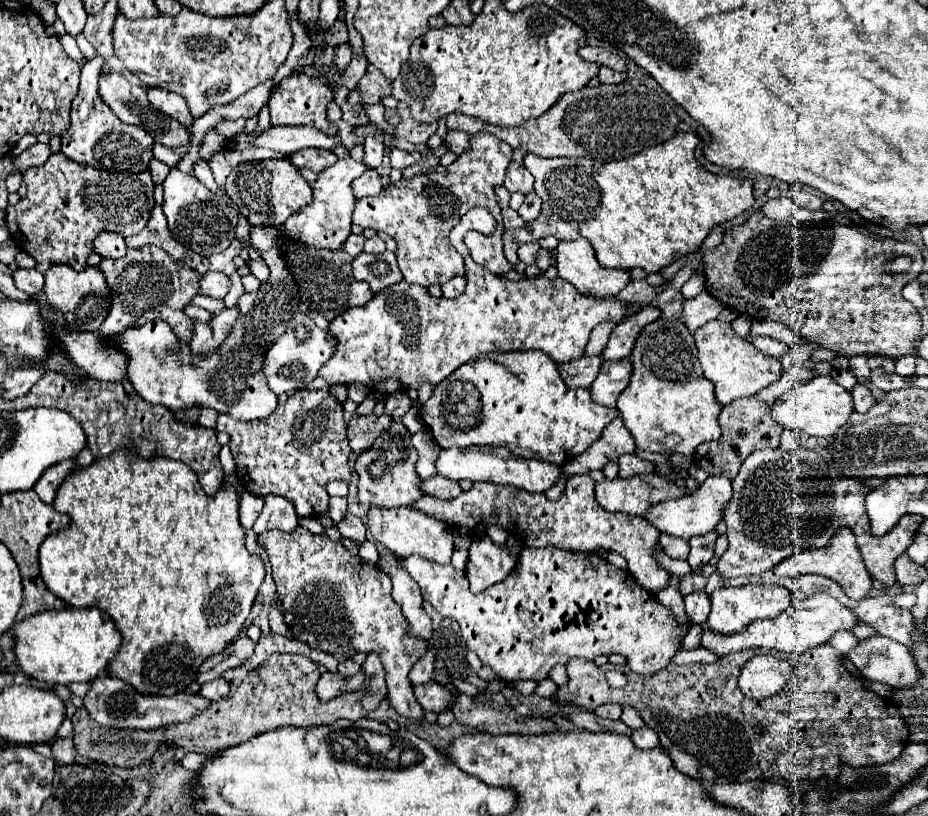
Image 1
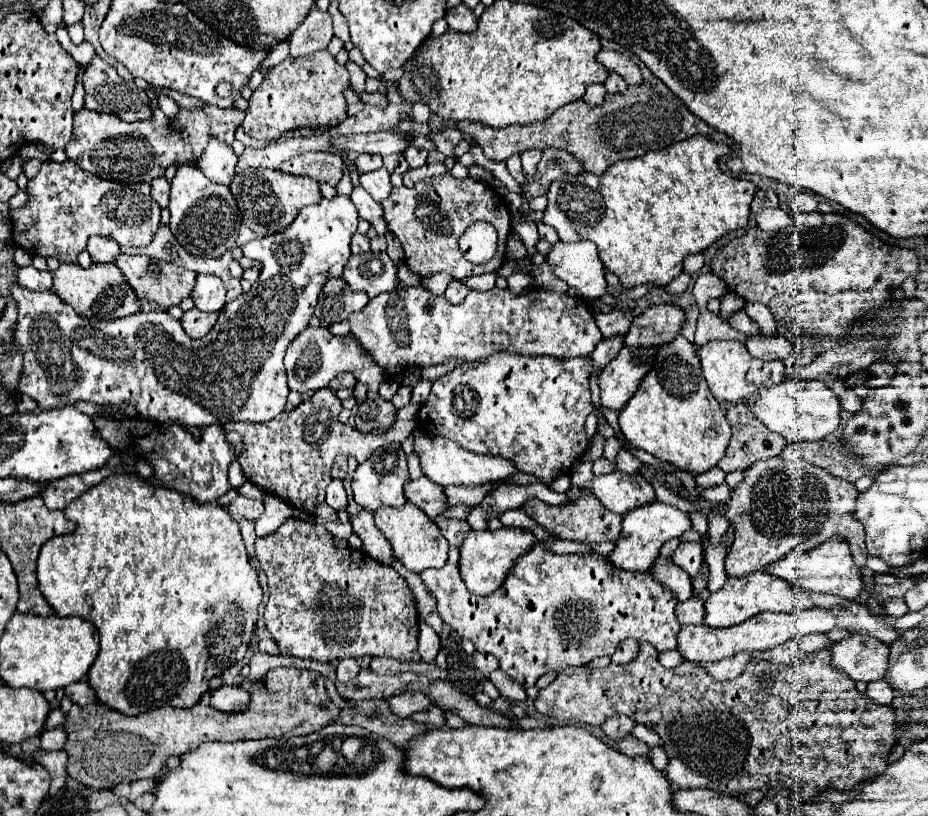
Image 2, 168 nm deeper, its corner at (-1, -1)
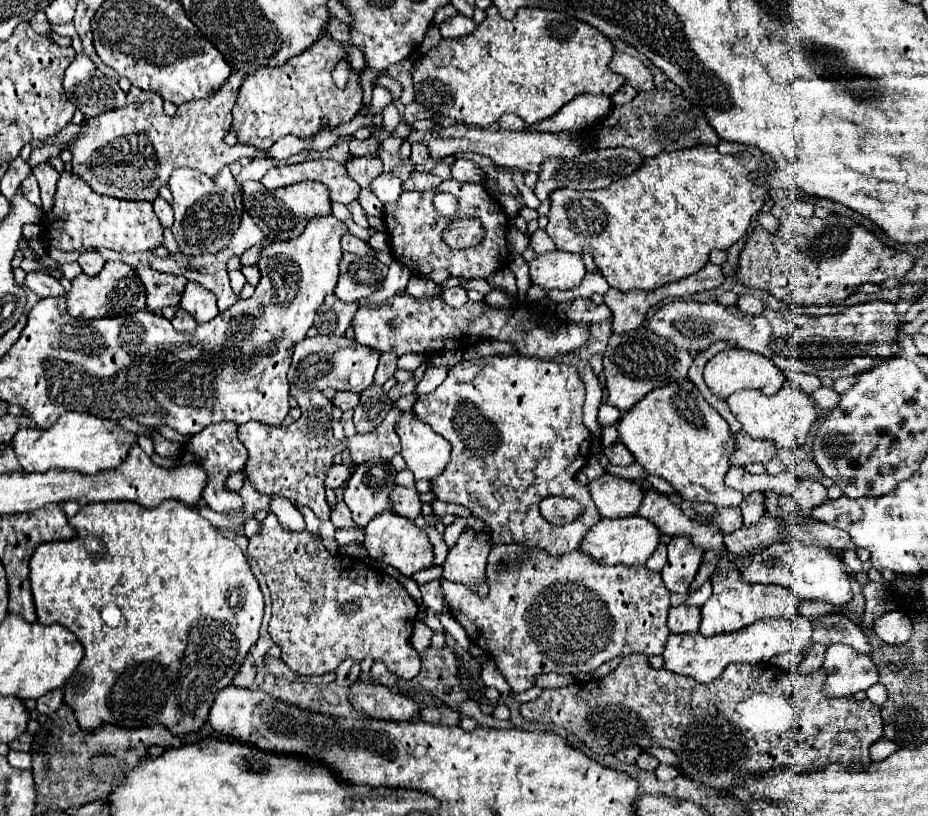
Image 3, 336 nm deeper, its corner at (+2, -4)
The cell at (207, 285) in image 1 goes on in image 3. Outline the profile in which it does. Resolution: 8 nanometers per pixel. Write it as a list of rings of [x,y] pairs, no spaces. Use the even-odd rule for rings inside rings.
[[[187,282],[179,306],[183,310],[187,310],[199,324],[203,324],[219,314],[215,300],[217,298],[213,298],[213,294],[209,294],[209,290],[197,286],[195,282]]]

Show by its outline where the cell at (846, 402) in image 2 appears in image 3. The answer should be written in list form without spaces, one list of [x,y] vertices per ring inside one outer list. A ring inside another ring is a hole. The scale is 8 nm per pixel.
[[[825,386],[817,388],[817,390],[811,394],[811,398],[815,400],[817,408],[821,408],[823,412],[829,410],[829,406],[837,406],[837,392],[833,392],[831,388],[825,388]]]

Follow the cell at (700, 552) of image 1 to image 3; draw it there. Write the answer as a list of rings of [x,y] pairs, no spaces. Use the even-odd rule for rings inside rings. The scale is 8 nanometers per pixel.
[[[673,536],[667,550],[669,550],[669,556],[667,556],[665,568],[661,570],[661,578],[669,592],[687,594],[701,566],[705,550],[701,546],[695,546],[685,536]]]

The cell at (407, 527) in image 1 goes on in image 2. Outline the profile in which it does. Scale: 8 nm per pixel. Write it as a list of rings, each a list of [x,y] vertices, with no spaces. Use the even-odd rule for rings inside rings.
[[[406,503],[400,509],[382,507],[374,513],[374,523],[384,533],[384,537],[390,541],[396,559],[406,569],[410,569],[414,573],[420,573],[428,567],[444,567],[448,563],[450,545],[448,545],[446,537],[442,535],[438,525],[432,519],[428,519],[428,515],[424,515],[424,511],[420,511],[416,505]]]

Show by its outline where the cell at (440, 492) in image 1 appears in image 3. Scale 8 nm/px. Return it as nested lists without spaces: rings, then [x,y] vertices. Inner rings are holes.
[[[395,484],[391,490],[391,504],[393,504],[395,514],[409,518],[409,520],[415,520],[421,512],[419,492],[415,488],[405,488],[405,486]]]

